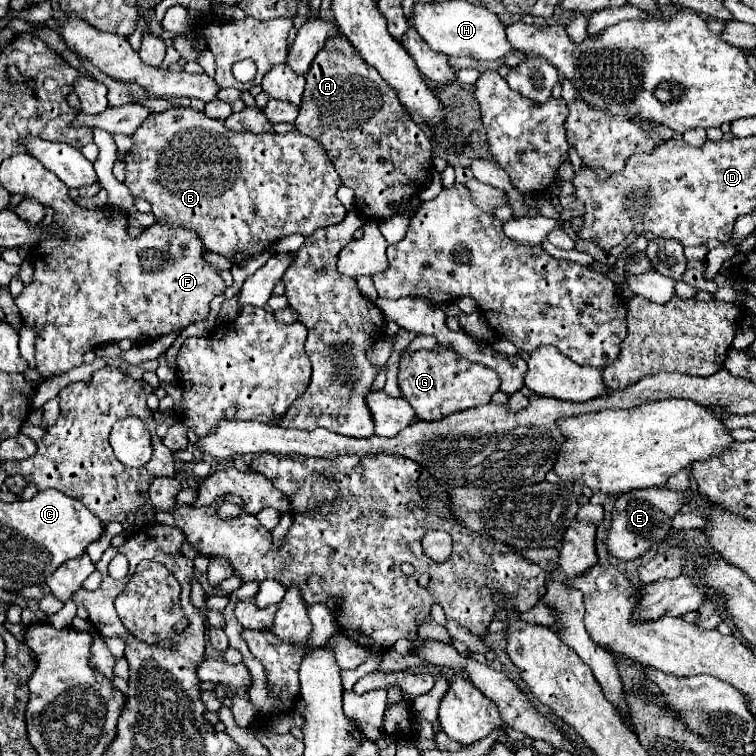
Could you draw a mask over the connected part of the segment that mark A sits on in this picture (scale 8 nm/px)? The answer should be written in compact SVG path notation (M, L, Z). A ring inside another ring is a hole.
M334 36L326 40L324 48L312 62L310 72L306 74L306 90L296 118L296 130L312 140L324 144L328 158L334 162L336 172L342 178L342 184L354 190L356 208L368 220L384 220L394 214L394 206L410 196L420 194L432 172L432 144L424 130L414 124L406 108L402 108L398 94L382 80L378 70L368 66L360 52L346 40L346 36Z

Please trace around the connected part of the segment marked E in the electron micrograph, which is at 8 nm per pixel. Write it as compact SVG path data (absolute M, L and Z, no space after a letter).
M644 488L620 494L614 512L612 528L608 532L608 550L620 560L634 560L644 554L654 542L662 540L670 532L670 520L684 506L684 494L666 488Z

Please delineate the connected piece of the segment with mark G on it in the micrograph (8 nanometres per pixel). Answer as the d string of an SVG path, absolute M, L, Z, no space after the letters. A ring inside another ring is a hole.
M436 348L434 350L416 350L406 352L400 358L398 370L398 388L402 396L410 402L416 412L416 418L422 420L442 420L448 414L468 410L474 406L482 406L490 402L490 396L498 390L500 378L494 370L470 364L468 360L458 358L452 348Z

